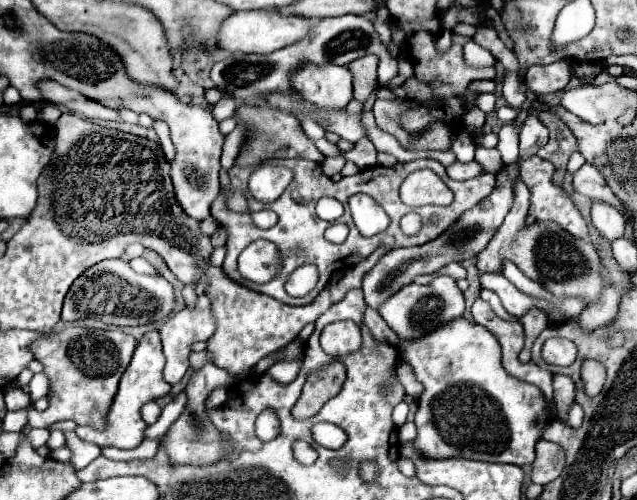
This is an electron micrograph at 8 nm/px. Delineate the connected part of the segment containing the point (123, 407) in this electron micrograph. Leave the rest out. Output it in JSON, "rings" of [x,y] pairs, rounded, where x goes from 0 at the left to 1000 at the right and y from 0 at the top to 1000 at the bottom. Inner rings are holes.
{"rings":[[[237,660],[215,684],[209,720],[190,756],[187,784],[174,812],[174,828],[168,832],[168,860],[143,860],[140,852],[121,852],[121,860],[118,860],[121,872],[133,884],[146,884],[155,892],[215,896],[224,884],[224,864],[231,856],[231,848],[221,836],[221,812],[250,792],[265,788],[265,780],[268,780],[268,772],[256,760],[256,728],[259,728],[259,712],[256,712],[250,664]]]}

